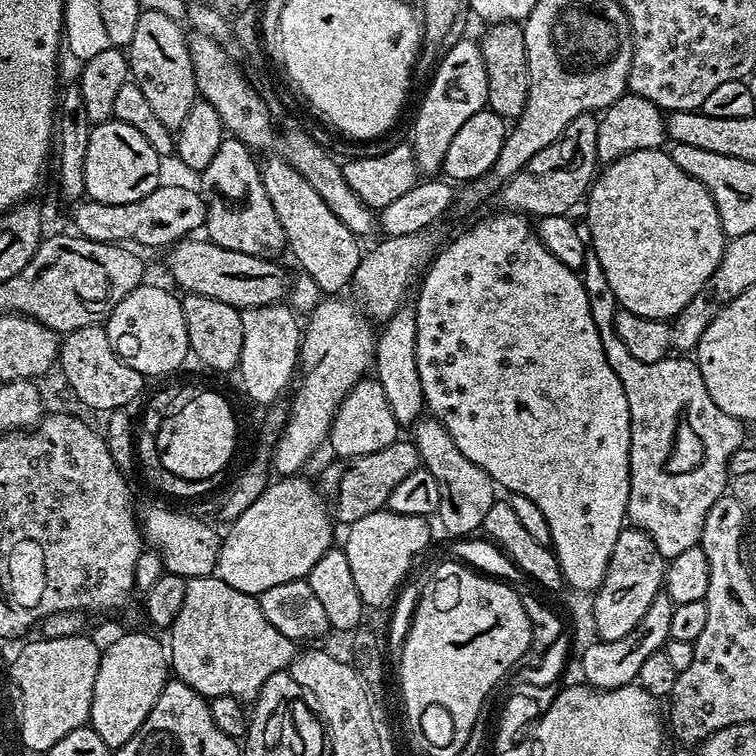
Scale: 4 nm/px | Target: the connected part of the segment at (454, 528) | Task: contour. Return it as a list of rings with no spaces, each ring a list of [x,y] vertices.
[[[421,418],[416,421],[414,428],[415,431],[424,432],[418,439],[420,463],[430,474],[434,474],[434,482],[438,482],[438,517],[441,526],[450,535],[460,536],[456,538],[468,538],[479,533],[490,506],[498,498],[497,485],[492,483],[486,470],[474,466],[474,462],[470,462],[470,458],[466,458],[466,454],[454,446],[454,438],[450,438],[450,434],[444,431],[442,422],[434,418]]]

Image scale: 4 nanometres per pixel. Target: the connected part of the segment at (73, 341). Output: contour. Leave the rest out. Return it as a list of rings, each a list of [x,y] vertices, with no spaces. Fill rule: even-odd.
[[[95,324],[82,326],[82,330],[67,333],[60,342],[58,357],[58,372],[64,375],[66,383],[72,387],[72,392],[88,408],[96,412],[109,414],[116,409],[127,409],[131,400],[143,390],[146,377],[134,370],[110,346],[107,327]]]

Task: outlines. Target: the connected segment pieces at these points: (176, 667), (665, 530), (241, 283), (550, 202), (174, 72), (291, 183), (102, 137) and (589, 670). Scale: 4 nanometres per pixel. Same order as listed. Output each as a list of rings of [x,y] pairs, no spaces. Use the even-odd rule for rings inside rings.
[[[216,574],[193,576],[188,580],[182,611],[178,613],[178,618],[174,618],[170,635],[170,668],[175,679],[205,698],[233,696],[242,702],[251,701],[262,682],[266,682],[270,674],[285,671],[295,661],[298,651],[297,641],[286,638],[286,634],[278,634],[278,630],[266,622],[257,597],[234,590],[234,586],[226,586],[226,582],[222,582]]]
[[[585,255],[584,267],[579,269],[578,275],[580,281],[584,283],[586,302],[590,302],[590,318],[594,318],[598,338],[602,338],[602,350],[606,354],[606,362],[610,362],[610,370],[614,370],[614,374],[618,374],[618,382],[622,382],[622,390],[626,390],[626,403],[630,405],[630,498],[628,499],[626,520],[631,527],[641,528],[654,542],[654,546],[658,546],[658,554],[662,554],[665,561],[670,561],[678,558],[678,554],[682,554],[682,550],[690,550],[699,545],[702,526],[706,522],[706,514],[710,514],[710,506],[714,506],[714,502],[718,502],[718,498],[725,495],[727,488],[724,487],[730,483],[728,475],[730,454],[734,454],[734,450],[738,450],[745,443],[745,425],[734,419],[730,414],[726,414],[726,410],[718,410],[718,406],[714,406],[714,398],[710,398],[710,390],[706,390],[706,382],[702,382],[700,367],[696,365],[695,359],[681,358],[679,355],[672,354],[669,355],[667,360],[638,362],[638,358],[634,358],[634,354],[630,354],[630,350],[626,350],[622,338],[618,338],[618,334],[614,330],[614,318],[618,311],[614,290],[610,290],[610,281],[606,279],[606,274],[596,256]]]
[[[185,238],[171,245],[167,253],[168,272],[177,289],[185,288],[185,293],[214,298],[241,310],[279,304],[289,295],[290,276],[279,268],[281,265],[277,261],[226,250],[207,238],[196,239],[200,238]]]
[[[593,113],[579,115],[574,118],[562,136],[550,142],[550,146],[542,146],[526,166],[499,189],[498,200],[509,212],[527,214],[532,218],[542,216],[566,216],[573,210],[576,203],[585,199],[586,193],[592,187],[594,177],[598,172],[596,159],[597,126],[599,121]]]
[[[143,9],[138,18],[138,31],[128,44],[126,55],[131,79],[150,101],[154,115],[162,121],[162,126],[175,130],[182,126],[182,122],[186,122],[186,114],[190,114],[195,106],[198,93],[188,36],[173,16],[154,9]]]
[[[272,158],[261,169],[263,185],[274,206],[275,216],[282,223],[283,232],[287,236],[289,253],[293,254],[306,273],[319,286],[321,293],[340,294],[352,283],[354,270],[358,270],[358,262],[362,255],[361,241],[345,226],[341,220],[334,218],[330,206],[318,198],[308,180],[279,158]]]
[[[118,119],[107,120],[105,124],[97,124],[90,134],[90,146],[87,147],[85,162],[85,193],[89,201],[98,204],[136,204],[147,200],[155,188],[162,183],[160,177],[160,157],[134,130],[134,126],[126,126],[126,122]]]
[[[666,594],[658,595],[650,602],[650,610],[642,614],[642,622],[626,634],[626,638],[617,640],[600,640],[592,644],[580,656],[580,668],[584,671],[583,679],[594,688],[621,688],[633,683],[642,662],[650,658],[650,654],[661,651],[668,643],[670,634],[670,614],[673,610],[672,599]]]

